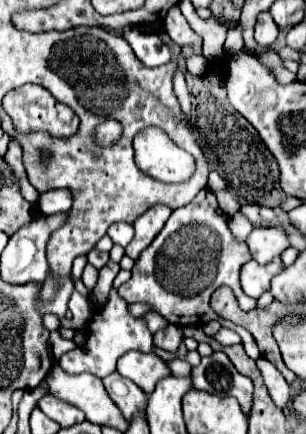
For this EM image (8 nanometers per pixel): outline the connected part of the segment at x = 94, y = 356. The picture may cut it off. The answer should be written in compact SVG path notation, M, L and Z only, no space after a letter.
M114 287L110 289L108 301L94 311L86 331L88 331L86 345L82 349L74 349L74 351L62 355L62 359L60 359L60 367L68 374L91 372L91 374L103 379L116 369L118 357L122 357L126 351L140 349L142 353L150 353L154 349L152 333L148 331L148 325L144 323L142 317L134 317L128 311L128 303L124 299L120 299L120 295Z

